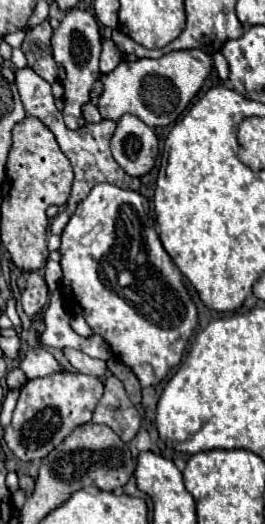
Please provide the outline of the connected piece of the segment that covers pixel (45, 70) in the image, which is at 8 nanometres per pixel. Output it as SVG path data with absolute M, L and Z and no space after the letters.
M41 22L31 30L31 34L25 36L21 50L29 62L29 68L37 72L41 78L45 78L49 84L53 84L57 80L57 64L53 60L49 40L51 40L51 26L49 22Z

